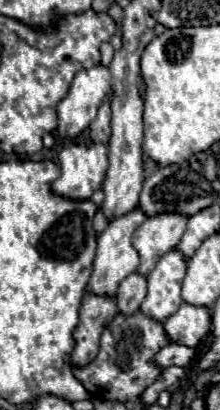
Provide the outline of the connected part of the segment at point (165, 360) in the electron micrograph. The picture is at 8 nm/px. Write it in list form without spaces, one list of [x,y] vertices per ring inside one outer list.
[[[169,344],[153,356],[153,364],[159,368],[159,372],[163,372],[165,368],[169,368],[173,364],[175,366],[187,366],[193,356],[195,356],[193,348],[179,346],[179,344]]]

